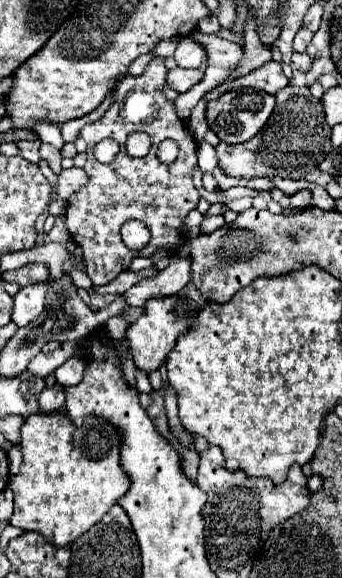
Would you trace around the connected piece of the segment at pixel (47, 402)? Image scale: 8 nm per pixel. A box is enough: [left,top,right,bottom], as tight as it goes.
[38,384,64,412]

